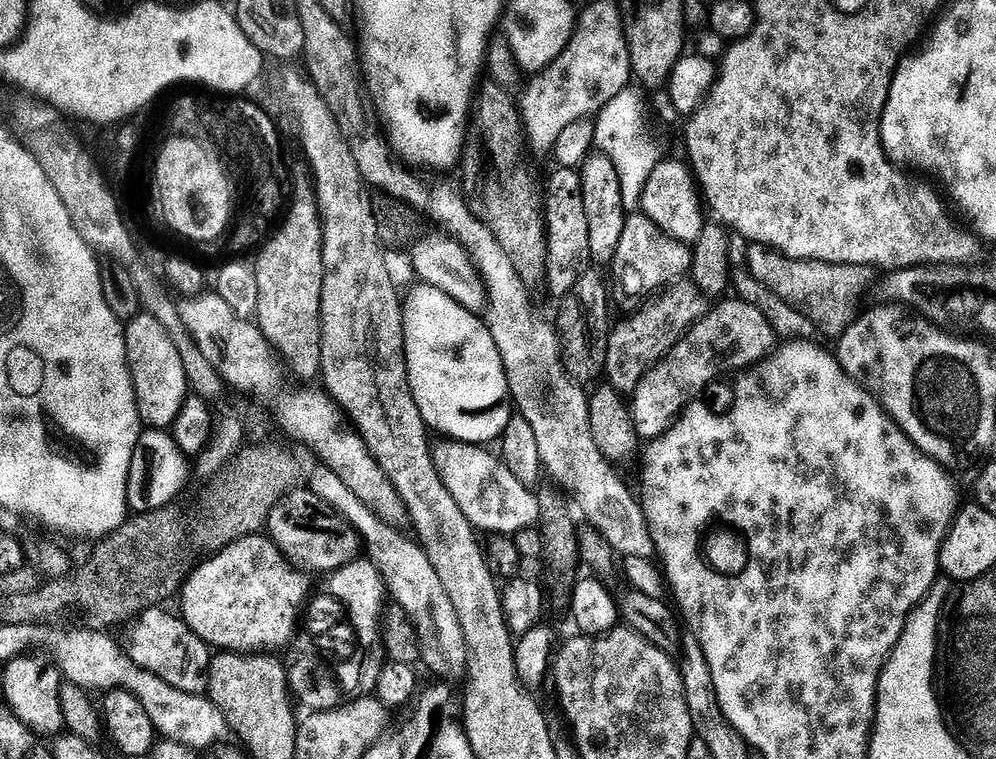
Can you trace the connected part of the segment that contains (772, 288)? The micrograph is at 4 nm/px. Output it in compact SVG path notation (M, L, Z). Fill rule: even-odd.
M752 246L747 250L749 251L748 272L752 275L753 282L760 287L760 296L764 299L765 309L763 308L763 311L766 313L771 327L777 333L785 332L788 335L785 337L788 338L803 338L810 341L819 338L824 341L830 339L831 336L833 338L841 337L849 326L858 319L858 313L861 311L860 303L863 302L864 295L867 294L868 287L872 284L873 269L790 260L787 256L781 256L780 253L773 252L763 246Z

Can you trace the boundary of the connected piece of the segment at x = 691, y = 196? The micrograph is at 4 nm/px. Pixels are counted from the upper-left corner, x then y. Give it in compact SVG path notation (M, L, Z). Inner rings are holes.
M664 158L654 166L650 178L646 179L638 208L645 219L652 222L669 239L677 240L682 246L691 246L696 244L701 231L706 227L706 212L702 207L702 193L695 175L691 167L683 159L680 160Z

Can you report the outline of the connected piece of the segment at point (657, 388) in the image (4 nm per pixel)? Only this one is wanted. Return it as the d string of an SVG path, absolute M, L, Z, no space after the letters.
M725 299L723 302L725 304L720 304L711 309L709 311L707 316L704 316L701 318L700 321L698 321L697 324L695 324L694 327L690 329L689 332L687 332L681 340L677 344L674 345L672 349L666 355L660 359L660 361L657 362L657 364L652 365L651 368L648 369L647 372L644 373L643 376L641 376L638 383L636 383L636 388L633 389L633 391L630 393L630 399L632 399L632 402L630 401L630 411L631 411L631 420L632 420L632 427L637 432L639 439L641 441L647 442L649 440L656 440L657 437L663 434L665 430L668 429L669 425L672 424L672 421L676 419L677 416L680 415L681 412L683 412L684 408L690 404L693 403L697 399L696 396L699 394L700 391L703 390L703 388L708 388L711 386L712 383L715 382L716 379L719 378L719 376L724 376L727 374L727 372L736 372L735 374L740 374L745 371L749 367L749 365L755 366L760 363L761 360L764 359L765 356L769 355L773 351L774 343L772 344L772 336L774 337L774 332L771 327L766 323L765 317L761 315L759 311L752 312L752 308L748 304L743 304L740 300L728 300Z

